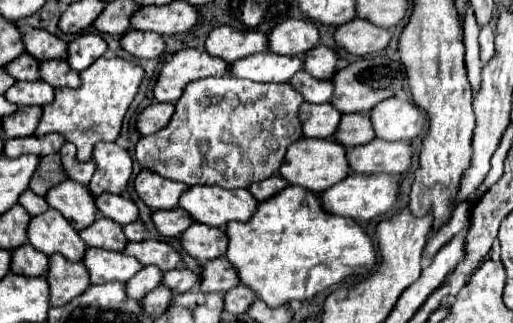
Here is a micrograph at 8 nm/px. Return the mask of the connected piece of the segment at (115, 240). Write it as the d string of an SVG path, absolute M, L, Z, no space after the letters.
M98 218L94 220L92 226L80 230L80 238L86 242L88 247L112 250L112 252L122 252L122 244L126 246L126 238L122 234L122 226L108 220L108 218Z

